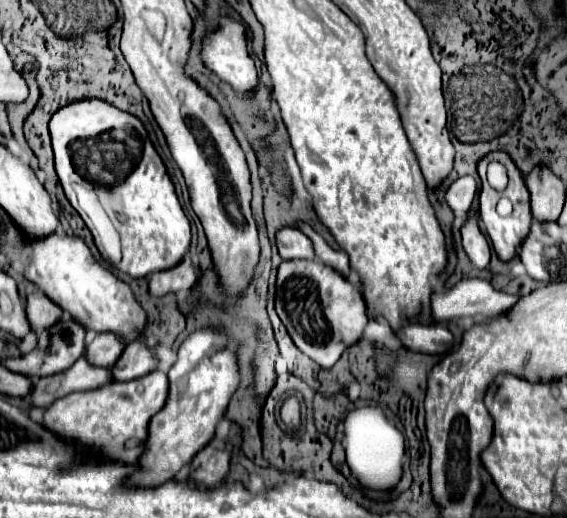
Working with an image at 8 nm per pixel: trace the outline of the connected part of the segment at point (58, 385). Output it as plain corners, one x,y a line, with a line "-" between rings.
81,357
67,371
37,379
33,385
31,401
37,407
47,407
57,397
63,397
81,389
95,389
97,385
105,385
105,381
111,381
111,379
113,379
113,373
109,367
91,365
87,357

